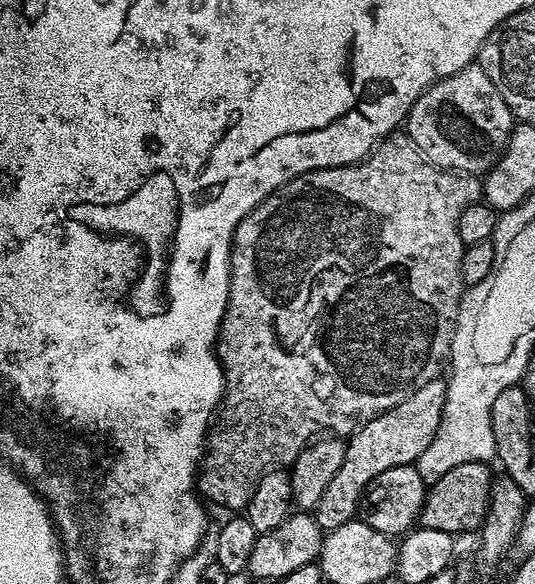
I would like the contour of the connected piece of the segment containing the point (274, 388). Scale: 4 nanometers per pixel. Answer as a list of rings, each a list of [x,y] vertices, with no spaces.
[[[395,133],[383,139],[358,163],[347,167],[316,169],[288,181],[280,189],[273,191],[264,202],[256,205],[252,213],[245,215],[240,225],[236,225],[236,233],[230,246],[230,292],[216,344],[226,389],[222,393],[216,418],[210,424],[204,454],[196,472],[196,491],[203,500],[211,499],[216,506],[227,507],[230,513],[245,512],[258,478],[268,470],[282,469],[293,464],[311,438],[310,431],[319,427],[322,430],[319,432],[349,437],[359,427],[363,427],[380,413],[400,405],[400,401],[407,399],[419,387],[428,385],[428,381],[443,374],[450,358],[454,327],[458,324],[458,306],[464,294],[464,244],[458,232],[458,222],[461,214],[481,199],[482,179],[479,176],[442,170],[422,156],[409,135]]]

